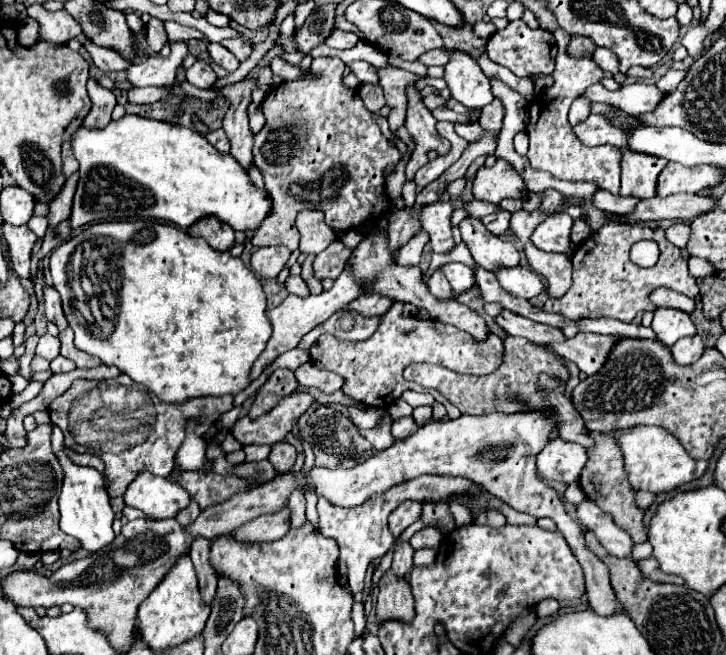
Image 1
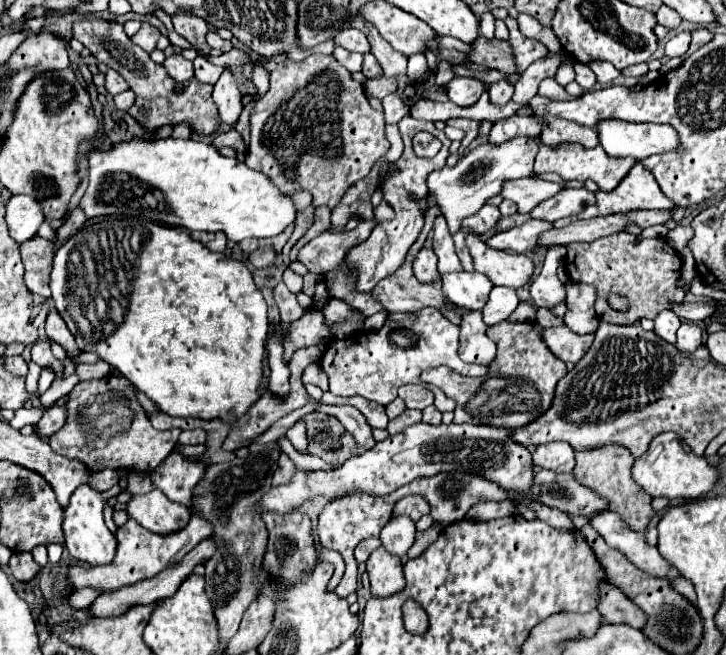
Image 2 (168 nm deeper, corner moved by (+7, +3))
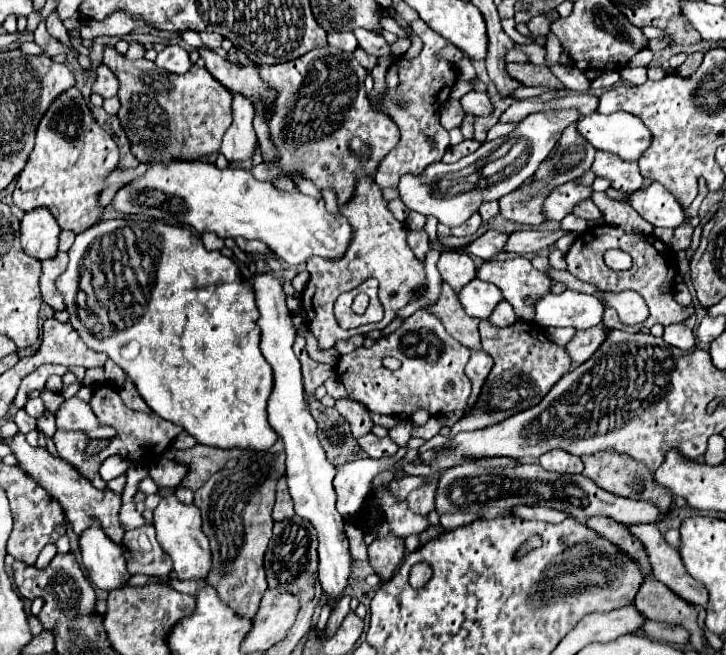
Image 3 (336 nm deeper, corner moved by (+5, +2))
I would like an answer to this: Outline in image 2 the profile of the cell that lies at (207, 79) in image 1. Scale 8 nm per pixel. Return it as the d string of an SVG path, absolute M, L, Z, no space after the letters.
M179 53L169 55L169 57L165 59L163 67L165 67L165 69L169 71L169 75L171 75L175 81L179 81L179 83L185 83L185 81L189 81L189 79L195 77L193 63L187 61L187 59L183 59Z

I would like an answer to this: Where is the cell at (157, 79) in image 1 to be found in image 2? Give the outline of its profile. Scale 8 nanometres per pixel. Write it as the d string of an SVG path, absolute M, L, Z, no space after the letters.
M109 69L109 71L107 71L105 89L107 89L111 95L119 95L119 93L127 91L127 89L129 89L129 85L127 85L127 81L125 81L125 79L123 79L123 77L121 77L117 71Z

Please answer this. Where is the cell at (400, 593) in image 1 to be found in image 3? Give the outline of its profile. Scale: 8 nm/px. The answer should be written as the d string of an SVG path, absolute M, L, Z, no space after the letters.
M391 532L383 538L375 538L369 546L367 546L367 554L369 554L369 562L373 566L373 570L389 580L393 576L393 572L399 568L403 556L405 556L405 544L403 538L395 538Z

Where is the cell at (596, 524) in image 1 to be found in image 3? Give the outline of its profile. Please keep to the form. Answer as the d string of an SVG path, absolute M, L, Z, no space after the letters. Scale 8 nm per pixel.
M639 524L629 526L629 530L645 544L649 552L649 562L653 566L653 576L663 582L671 592L675 592L681 600L693 606L707 608L707 588L685 570L679 550L665 542L665 536L659 532L659 528L655 524Z

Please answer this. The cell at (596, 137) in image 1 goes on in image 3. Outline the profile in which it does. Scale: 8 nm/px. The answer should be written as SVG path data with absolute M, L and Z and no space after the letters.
M575 124L567 126L563 130L563 136L559 138L557 146L553 148L553 152L541 162L541 166L537 168L533 180L527 184L527 186L521 186L517 190L513 190L511 194L505 194L501 200L499 200L499 214L505 218L505 220L511 220L511 222L519 222L519 224L531 224L531 226L539 226L543 224L547 218L543 214L543 198L547 198L547 194L551 190L555 190L555 186L561 186L569 180L577 180L581 178L589 168L591 168L591 162L595 158L595 148L583 140L583 136L577 132Z

